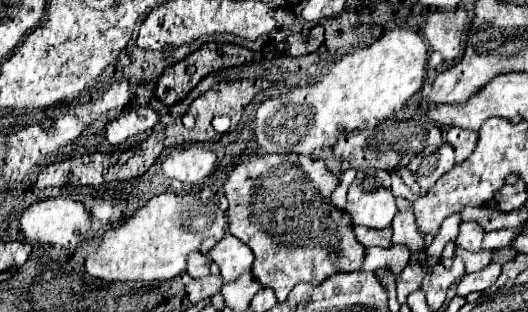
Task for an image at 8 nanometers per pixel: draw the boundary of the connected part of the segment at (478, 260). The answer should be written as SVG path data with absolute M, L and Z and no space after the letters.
M456 245L456 251L454 251L454 257L462 257L464 259L466 271L478 271L486 263L490 263L490 251L486 251L486 253L466 253L458 245Z

